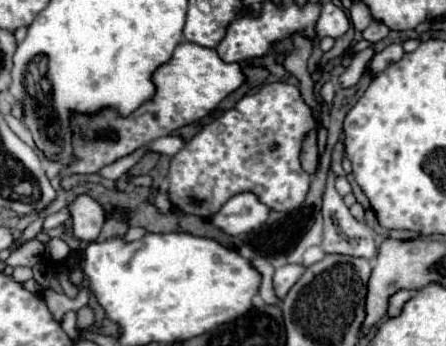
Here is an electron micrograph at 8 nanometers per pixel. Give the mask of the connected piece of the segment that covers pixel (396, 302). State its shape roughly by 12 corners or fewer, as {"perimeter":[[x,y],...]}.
{"perimeter":[[400,289],[388,299],[388,317],[400,315],[404,301],[412,297]]}

